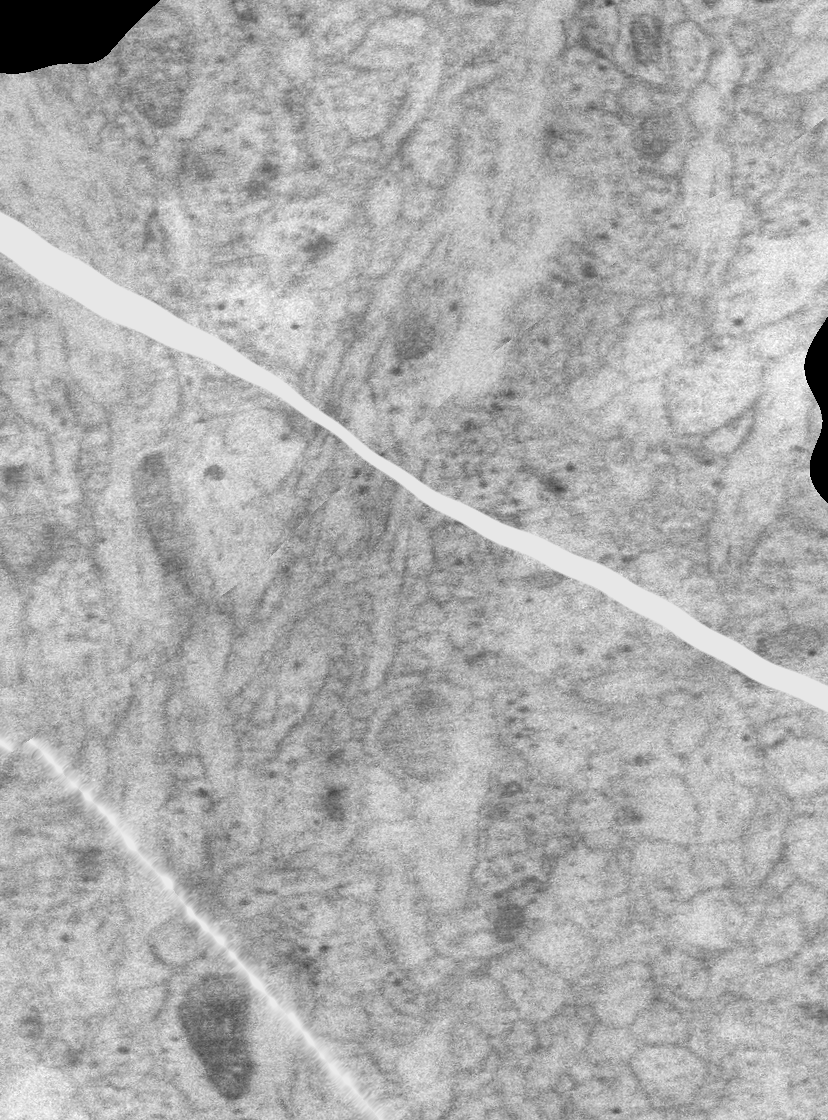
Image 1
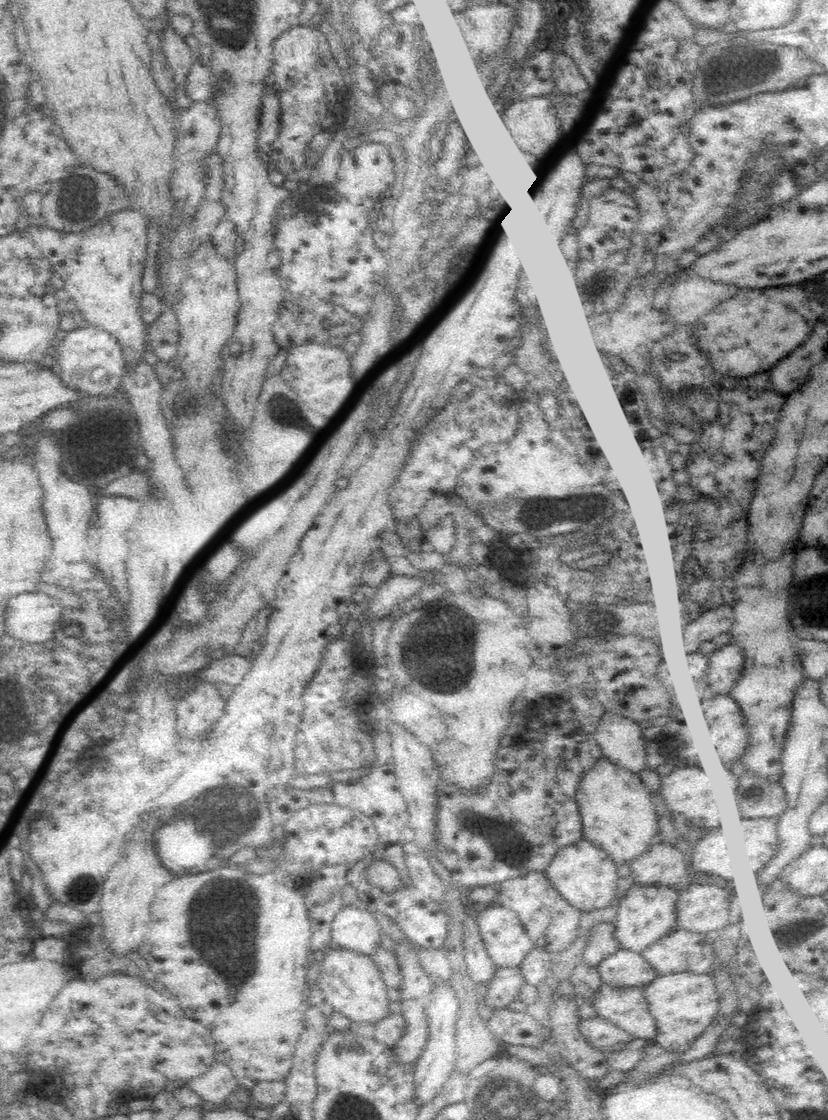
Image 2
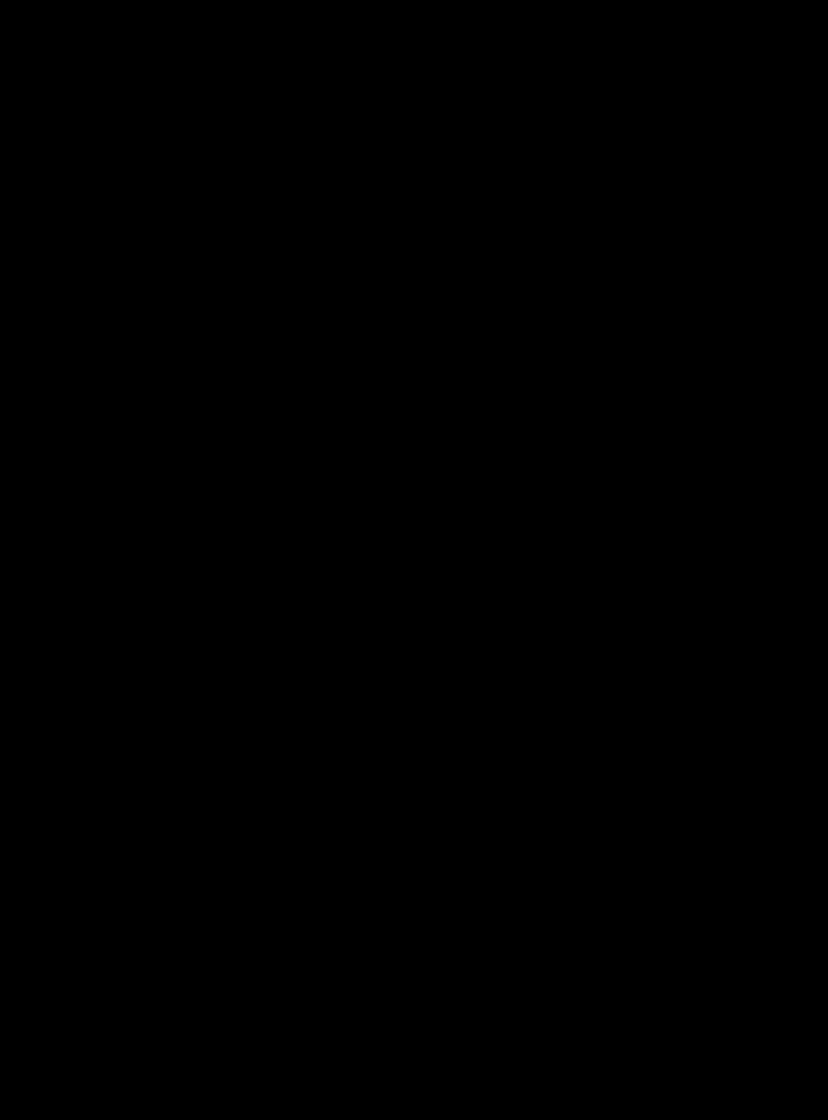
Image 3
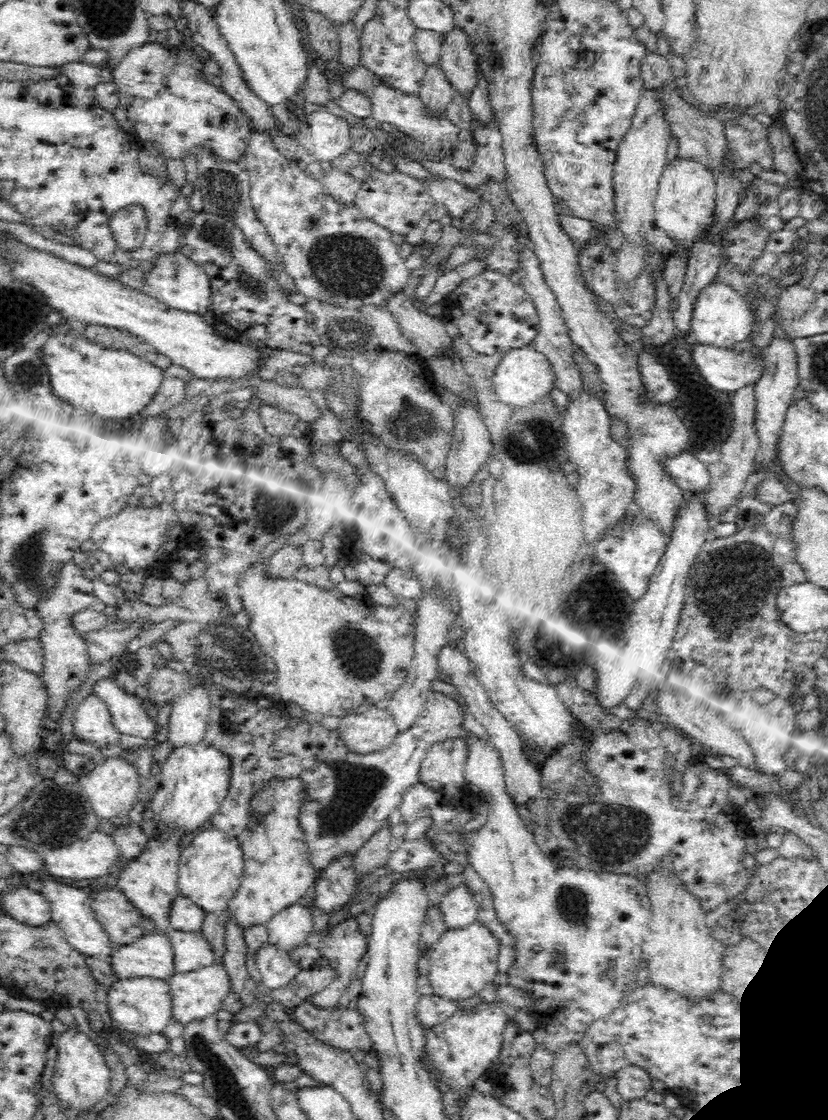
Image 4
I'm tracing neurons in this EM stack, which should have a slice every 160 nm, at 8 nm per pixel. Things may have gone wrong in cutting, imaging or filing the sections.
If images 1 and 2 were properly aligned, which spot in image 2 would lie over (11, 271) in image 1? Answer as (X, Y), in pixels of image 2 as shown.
(89, 171)

